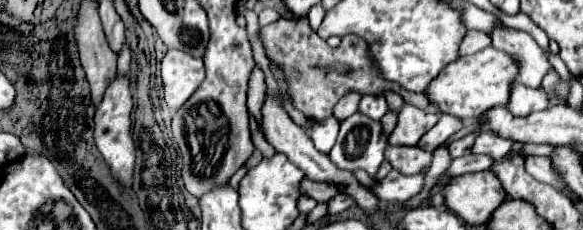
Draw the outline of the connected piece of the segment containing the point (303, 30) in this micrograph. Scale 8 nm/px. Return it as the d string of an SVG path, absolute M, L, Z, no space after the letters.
M281 18L269 26L261 28L261 40L267 50L267 58L275 60L287 76L289 94L295 98L295 106L311 120L323 120L333 114L333 106L347 92L359 94L383 94L387 88L395 90L403 96L404 103L423 110L429 110L429 102L425 94L417 94L397 86L397 82L385 82L377 64L369 58L369 46L363 38L349 34L343 36L337 48L331 48L317 32L309 26L307 18Z

